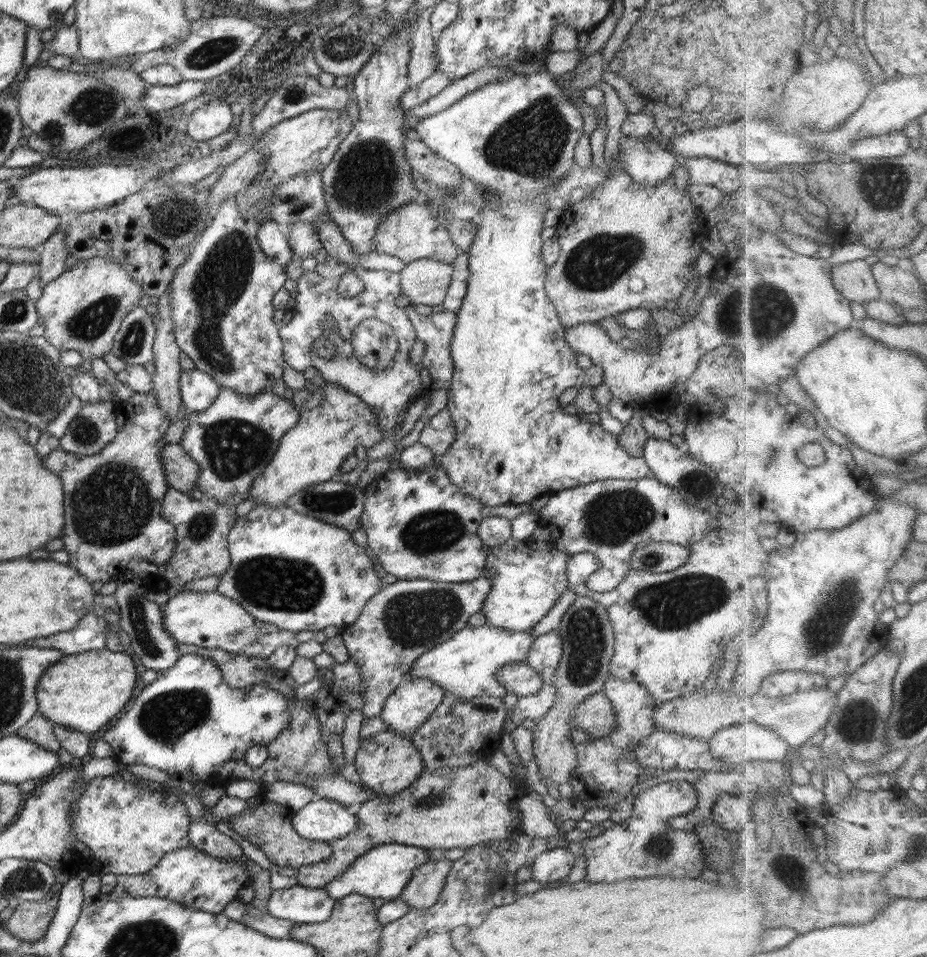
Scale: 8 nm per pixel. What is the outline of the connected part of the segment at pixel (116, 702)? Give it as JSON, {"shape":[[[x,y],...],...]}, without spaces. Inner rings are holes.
{"shape":[[[94,650],[64,655],[46,669],[36,689],[38,713],[55,725],[86,733],[98,732],[114,716],[122,712],[136,684],[136,668],[132,658],[123,652]]]}

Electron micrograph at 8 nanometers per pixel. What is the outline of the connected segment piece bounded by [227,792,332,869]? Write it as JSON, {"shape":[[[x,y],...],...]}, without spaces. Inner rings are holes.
{"shape":[[[258,792],[255,797],[247,799],[244,812],[229,817],[228,826],[242,838],[260,847],[271,863],[279,868],[300,868],[313,865],[332,856],[332,848],[327,842],[310,841],[302,838],[294,829],[290,820],[292,810],[266,798],[265,793]]]}

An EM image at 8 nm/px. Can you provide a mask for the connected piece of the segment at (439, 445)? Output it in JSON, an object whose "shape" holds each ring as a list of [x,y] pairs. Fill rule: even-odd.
{"shape":[[[446,408],[432,416],[419,436],[419,445],[428,447],[435,455],[446,454],[457,439],[455,422]]]}

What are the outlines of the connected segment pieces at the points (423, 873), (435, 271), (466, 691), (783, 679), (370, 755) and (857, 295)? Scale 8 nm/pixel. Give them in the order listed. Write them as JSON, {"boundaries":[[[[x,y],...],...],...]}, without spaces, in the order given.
{"boundaries":[[[[429,859],[426,864],[421,864],[414,870],[412,878],[398,898],[406,902],[411,909],[432,906],[438,900],[450,867],[450,860]]],[[[420,259],[411,263],[405,263],[399,272],[401,292],[410,299],[410,304],[427,304],[436,306],[443,304],[450,282],[452,282],[453,265],[434,259]]],[[[466,624],[454,636],[427,650],[418,657],[404,678],[425,678],[437,684],[446,695],[470,700],[477,696],[491,696],[503,699],[507,690],[497,679],[497,670],[504,665],[525,661],[534,644],[531,630],[510,632],[503,628],[494,628],[491,624],[470,626]]],[[[805,670],[782,671],[764,679],[760,693],[771,697],[783,697],[798,692],[828,688],[828,682],[830,679],[825,674]]],[[[386,730],[361,739],[354,757],[355,771],[366,787],[382,795],[396,795],[408,788],[426,769],[421,752],[403,735]]],[[[855,260],[833,267],[833,275],[838,288],[854,304],[867,304],[882,296],[881,285],[875,277],[873,264],[868,260]]]]}

